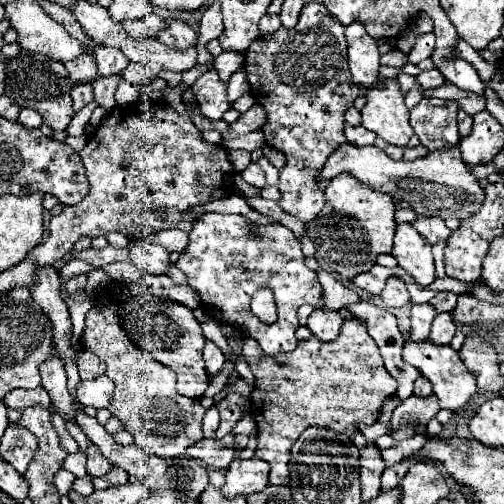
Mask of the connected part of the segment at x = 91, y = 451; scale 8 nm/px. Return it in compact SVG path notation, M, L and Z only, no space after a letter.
M89 443L89 449L87 449L87 473L91 477L101 477L101 475L107 475L111 471L111 463L109 459L105 459L101 455L101 451L97 451L97 447L93 447L93 443Z

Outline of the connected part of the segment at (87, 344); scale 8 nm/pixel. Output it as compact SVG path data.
M107 291L107 295L113 301L103 313L95 309L87 313L81 343L85 349L105 361L105 375L115 383L115 395L109 411L123 423L123 427L133 435L135 445L145 453L157 457L179 457L187 451L187 447L203 439L205 407L197 399L179 395L175 389L175 373L129 341L129 337L117 323L119 305L115 303L111 291Z

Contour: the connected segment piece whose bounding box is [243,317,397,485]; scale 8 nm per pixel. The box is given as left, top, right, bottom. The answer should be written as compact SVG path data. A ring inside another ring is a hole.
M359 317L345 319L335 341L323 343L311 337L299 341L295 351L273 357L265 355L253 339L245 337L243 357L255 375L255 389L251 393L251 413L259 429L255 455L269 461L269 483L273 485L289 483L290 451L303 429L311 425L329 427L353 437L359 433L357 423L373 425L385 399L391 399L397 391L397 383L387 373L377 343Z

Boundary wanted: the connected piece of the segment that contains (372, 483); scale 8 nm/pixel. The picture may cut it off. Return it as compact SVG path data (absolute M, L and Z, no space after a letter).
M359 445L361 453L361 497L369 501L381 493L381 473L385 471L385 459L377 445Z

